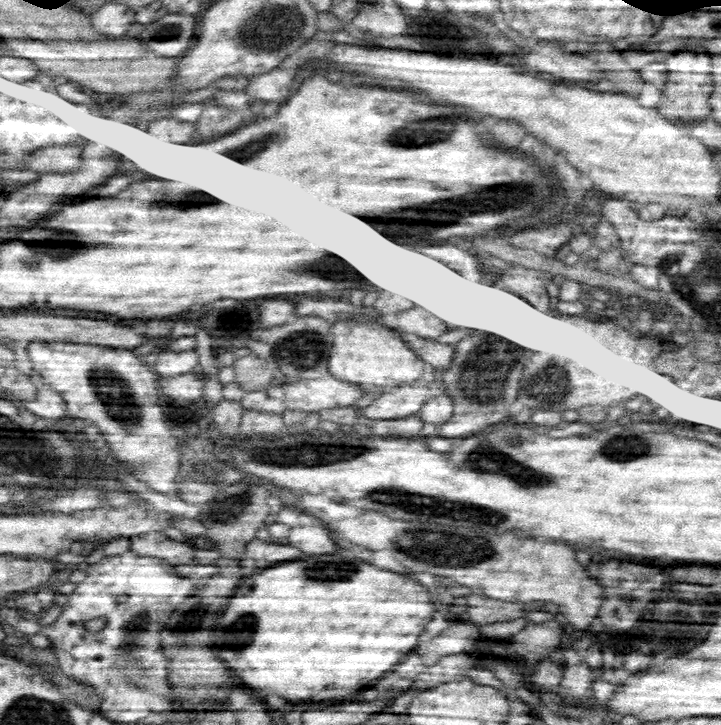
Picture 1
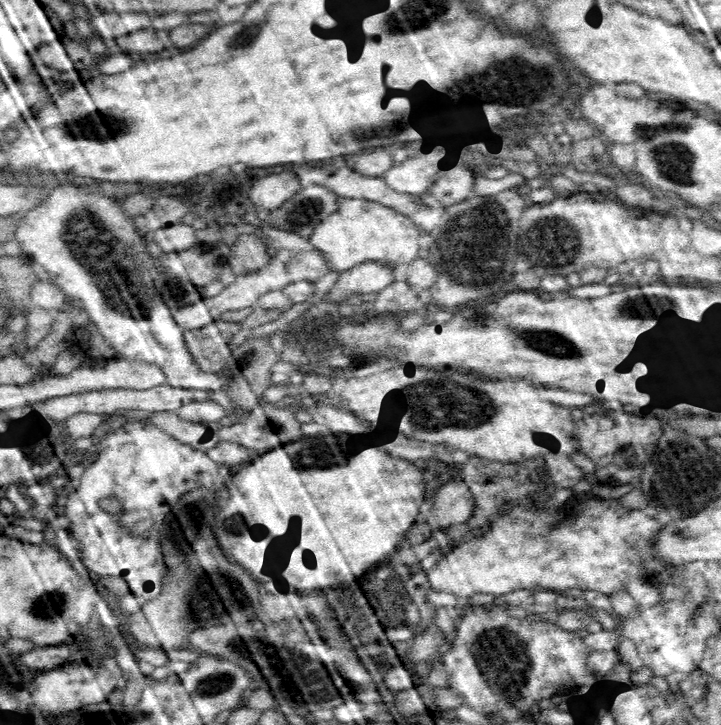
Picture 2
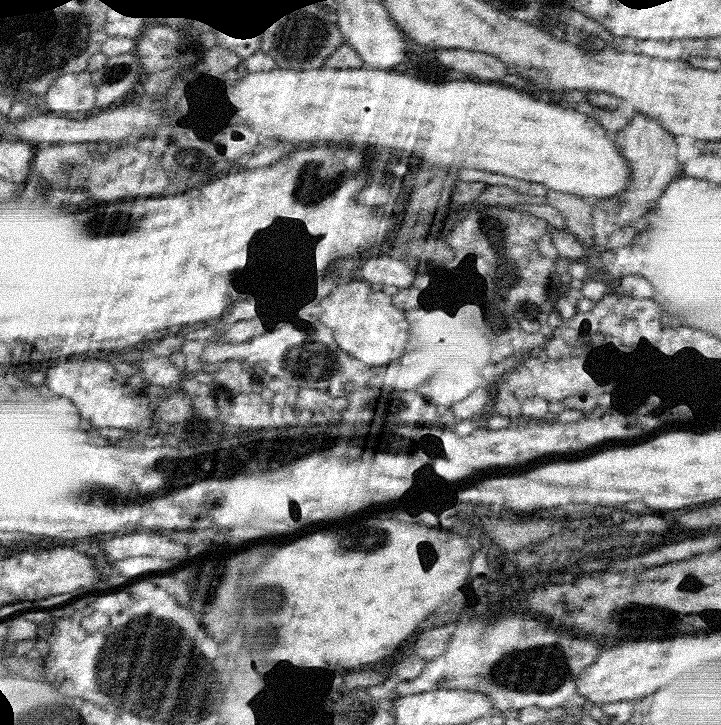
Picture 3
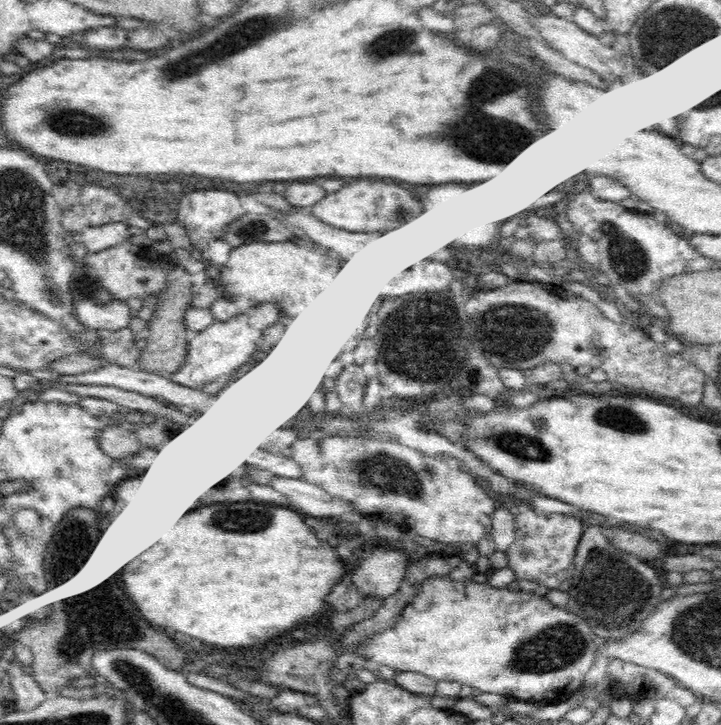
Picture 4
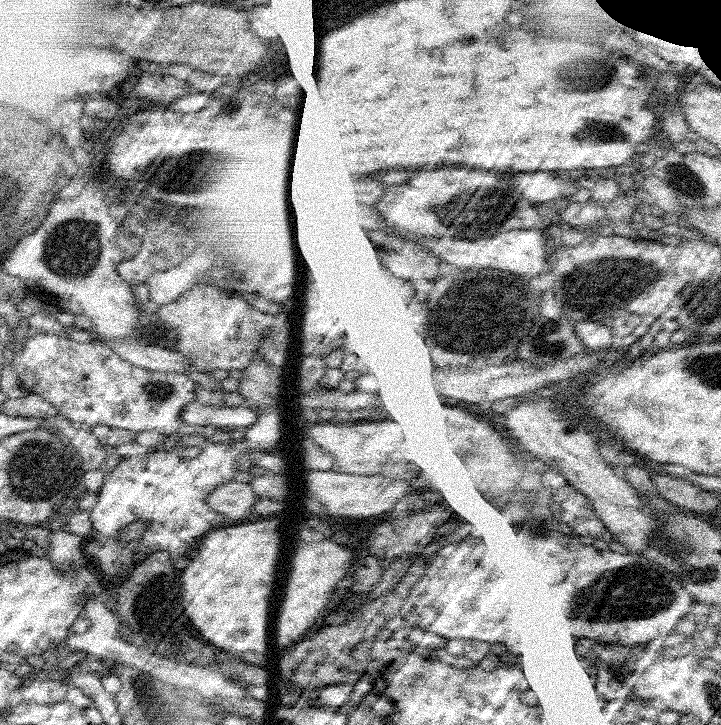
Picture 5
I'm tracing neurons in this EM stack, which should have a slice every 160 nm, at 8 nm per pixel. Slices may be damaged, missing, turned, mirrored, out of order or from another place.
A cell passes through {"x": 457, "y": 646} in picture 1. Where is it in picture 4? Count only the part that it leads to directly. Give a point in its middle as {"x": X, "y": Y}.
{"x": 380, "y": 575}

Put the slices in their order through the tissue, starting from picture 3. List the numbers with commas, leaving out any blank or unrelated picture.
3, 1, 2, 4, 5

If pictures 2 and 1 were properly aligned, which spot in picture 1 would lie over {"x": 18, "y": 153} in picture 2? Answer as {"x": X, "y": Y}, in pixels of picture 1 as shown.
{"x": 28, "y": 273}

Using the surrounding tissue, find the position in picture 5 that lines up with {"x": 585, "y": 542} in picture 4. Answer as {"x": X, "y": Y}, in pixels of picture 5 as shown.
{"x": 638, "y": 495}

